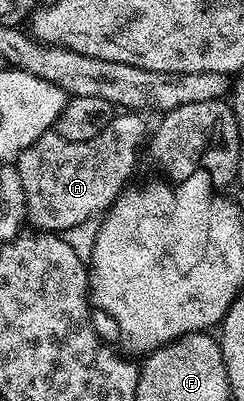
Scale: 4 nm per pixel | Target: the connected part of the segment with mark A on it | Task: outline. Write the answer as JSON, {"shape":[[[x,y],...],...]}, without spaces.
{"shape":[[[135,110],[120,111],[89,142],[69,142],[52,130],[19,155],[17,167],[25,190],[27,220],[35,223],[32,225],[36,229],[63,234],[70,227],[107,212],[128,187],[139,147],[146,136],[148,139],[149,128],[147,132],[147,124],[139,116],[142,115]]]}

